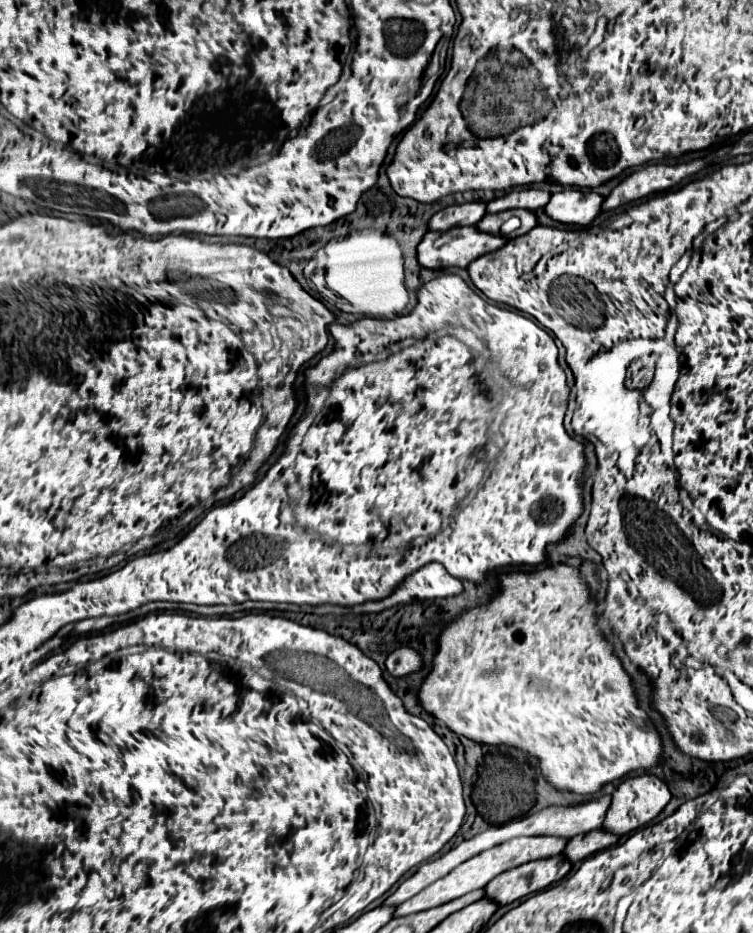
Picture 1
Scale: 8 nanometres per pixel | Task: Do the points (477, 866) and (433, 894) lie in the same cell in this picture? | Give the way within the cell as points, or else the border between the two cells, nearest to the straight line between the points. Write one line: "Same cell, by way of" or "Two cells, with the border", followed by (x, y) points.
Same cell, by way of (460, 889)

